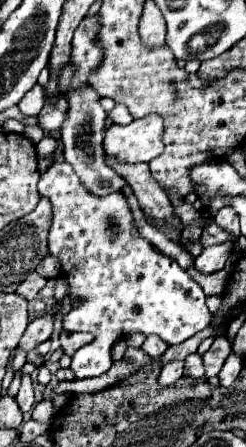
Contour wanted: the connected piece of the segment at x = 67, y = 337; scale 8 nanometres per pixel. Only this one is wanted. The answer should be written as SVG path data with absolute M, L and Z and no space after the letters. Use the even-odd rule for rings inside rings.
M64 331L60 333L60 345L68 357L72 357L76 353L76 349L80 349L82 345L86 345L90 341L92 341L92 335L88 335L88 333L64 333Z

